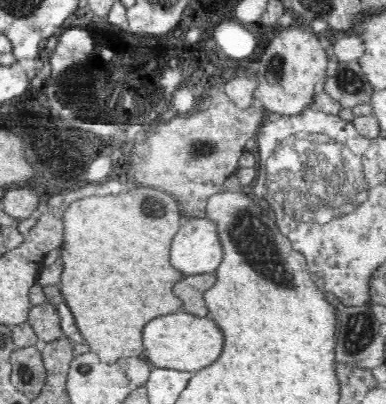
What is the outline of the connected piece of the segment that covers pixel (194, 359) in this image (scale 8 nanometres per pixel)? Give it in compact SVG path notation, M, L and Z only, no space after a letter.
M182 309L151 318L141 330L144 356L153 368L185 370L191 375L210 366L223 349L223 335L210 317L200 317Z

